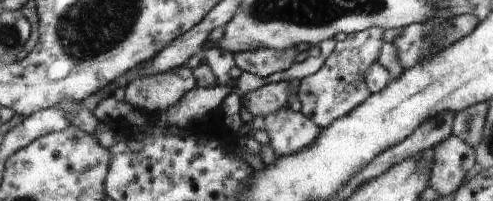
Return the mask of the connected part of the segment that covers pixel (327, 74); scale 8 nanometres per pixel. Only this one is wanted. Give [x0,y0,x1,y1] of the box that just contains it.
[297,27,384,128]

